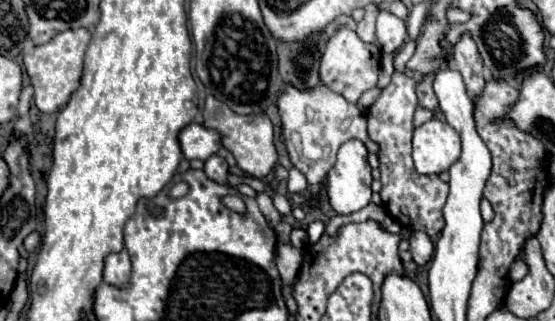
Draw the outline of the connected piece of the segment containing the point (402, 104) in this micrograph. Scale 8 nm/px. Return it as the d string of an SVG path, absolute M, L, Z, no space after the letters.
M394 73L390 85L382 91L376 103L368 109L368 135L374 143L378 143L378 161L382 173L382 205L388 215L398 221L402 227L412 231L424 231L432 239L436 239L444 227L442 207L448 199L448 183L444 183L438 175L420 175L414 169L410 157L410 139L412 139L412 117L418 105L416 99L416 83L406 73Z

